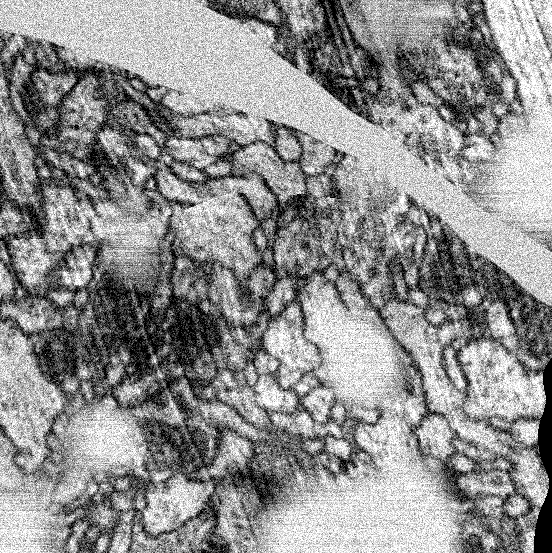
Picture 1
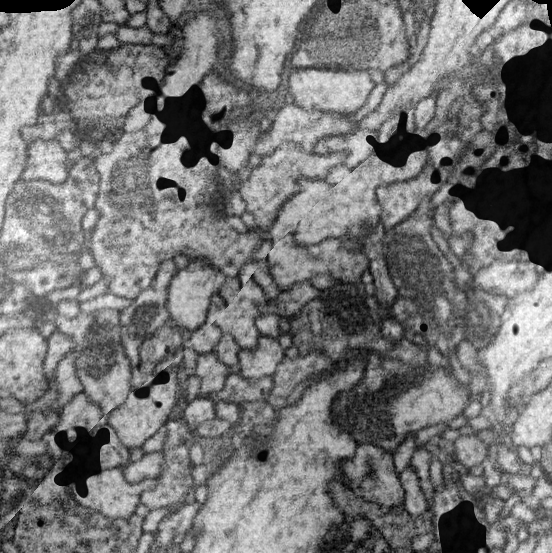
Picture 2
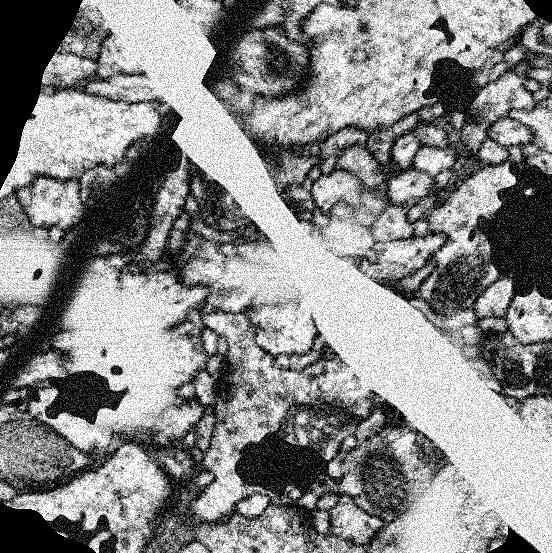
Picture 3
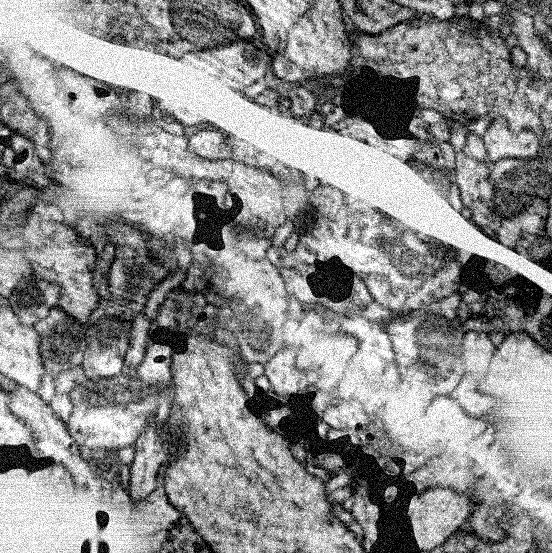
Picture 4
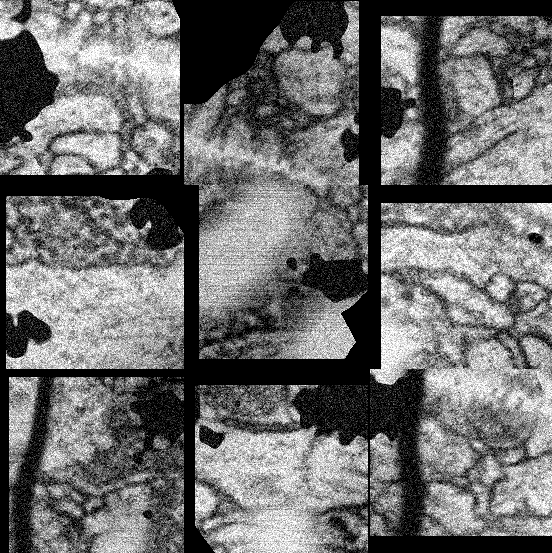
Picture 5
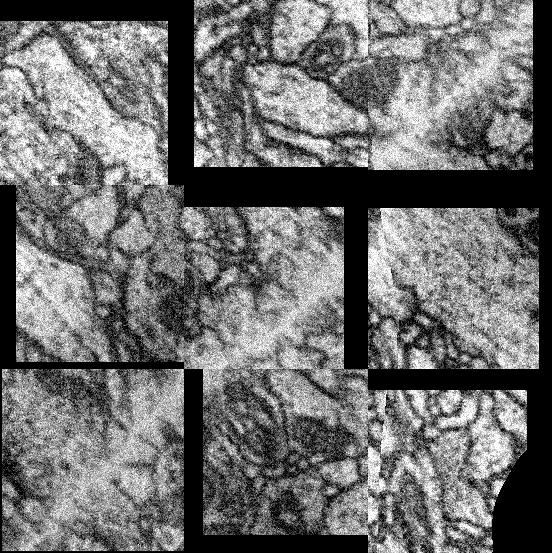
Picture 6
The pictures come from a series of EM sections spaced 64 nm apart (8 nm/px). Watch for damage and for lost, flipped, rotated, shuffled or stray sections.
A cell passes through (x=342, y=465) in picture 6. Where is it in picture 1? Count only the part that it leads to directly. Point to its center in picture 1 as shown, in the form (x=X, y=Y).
(x=448, y=359)

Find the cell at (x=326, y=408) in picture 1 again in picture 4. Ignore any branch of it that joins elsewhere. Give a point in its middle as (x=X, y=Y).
(x=345, y=416)

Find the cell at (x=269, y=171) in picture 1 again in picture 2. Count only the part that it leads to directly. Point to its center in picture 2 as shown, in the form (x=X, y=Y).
(x=276, y=181)

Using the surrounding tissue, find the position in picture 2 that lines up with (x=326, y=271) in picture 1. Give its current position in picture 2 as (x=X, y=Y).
(x=184, y=263)

